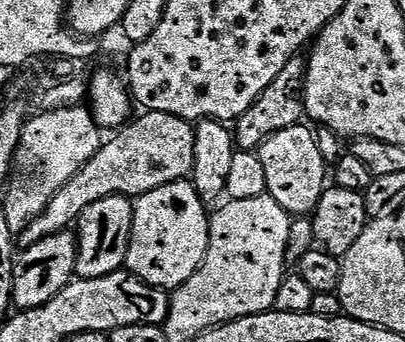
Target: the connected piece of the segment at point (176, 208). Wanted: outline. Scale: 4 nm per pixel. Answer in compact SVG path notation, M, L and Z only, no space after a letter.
M183 180L152 188L134 202L132 236L125 269L150 286L173 292L201 268L209 248L211 215L196 192L193 181Z

